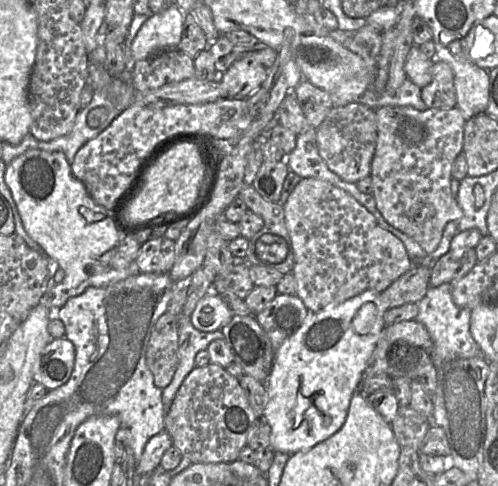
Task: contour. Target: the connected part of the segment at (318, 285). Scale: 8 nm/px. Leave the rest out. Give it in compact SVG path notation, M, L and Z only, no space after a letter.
M312 177L301 179L283 210L294 252L292 274L297 284L296 295L312 313L336 306L368 289L383 292L412 268L403 243L380 227L375 217L354 197L328 181Z

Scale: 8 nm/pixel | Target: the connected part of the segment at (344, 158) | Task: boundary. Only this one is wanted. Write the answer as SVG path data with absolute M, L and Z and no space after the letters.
M359 102L333 107L317 127L316 137L321 158L341 179L349 183L356 183L370 176L377 142L375 110Z

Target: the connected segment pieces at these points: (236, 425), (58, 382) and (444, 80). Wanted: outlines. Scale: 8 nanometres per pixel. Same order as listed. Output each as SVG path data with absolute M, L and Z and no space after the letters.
M210 362L204 367L195 366L184 379L165 416L165 430L171 436L172 445L191 463L231 463L247 445L256 418L239 380L220 365Z
M65 336L51 339L43 349L34 371L34 382L53 390L65 384L75 363L74 344Z
M434 61L431 82L421 89L421 98L427 108L451 109L456 107L454 73L444 61Z

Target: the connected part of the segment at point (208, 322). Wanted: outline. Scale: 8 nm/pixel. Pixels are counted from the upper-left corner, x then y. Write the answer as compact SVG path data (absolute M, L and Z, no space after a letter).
M214 291L205 294L190 316L193 326L201 332L221 330L234 316L227 302Z

